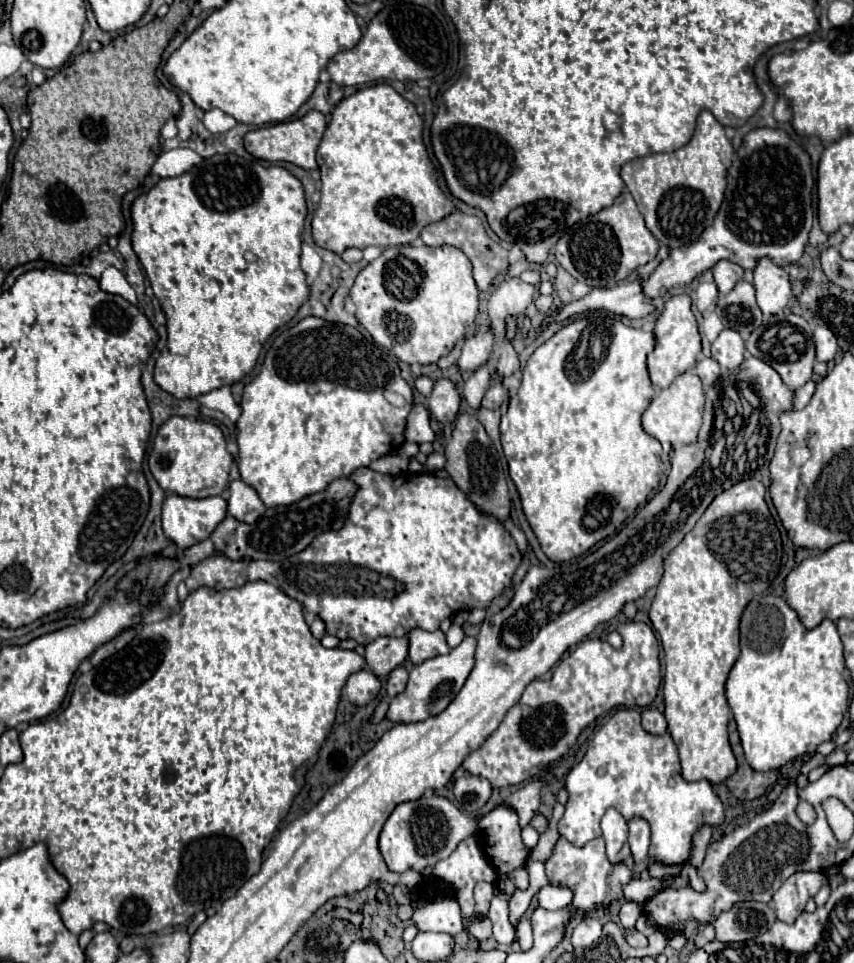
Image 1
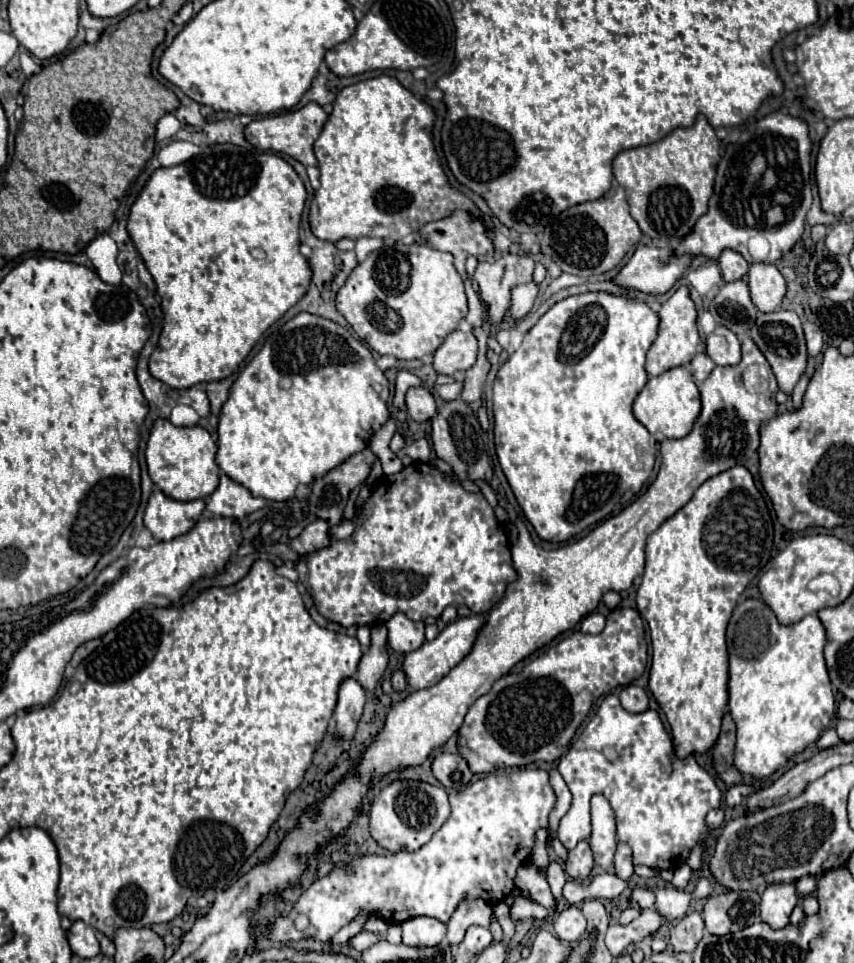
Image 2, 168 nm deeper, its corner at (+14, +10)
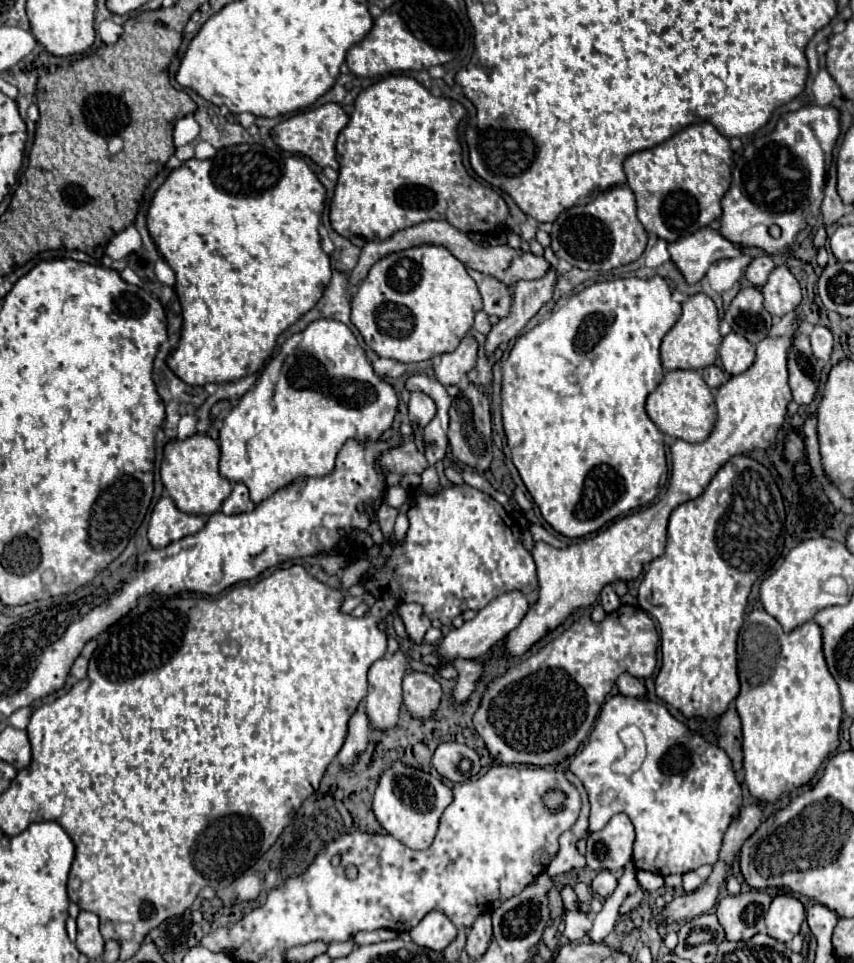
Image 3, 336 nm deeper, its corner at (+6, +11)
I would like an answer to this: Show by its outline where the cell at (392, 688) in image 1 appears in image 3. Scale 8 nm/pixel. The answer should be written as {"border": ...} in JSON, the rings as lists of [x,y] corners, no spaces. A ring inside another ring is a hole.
{"border":[[[411,671],[403,677],[403,705],[415,719],[425,721],[433,717],[441,695],[441,683],[433,675]]]}

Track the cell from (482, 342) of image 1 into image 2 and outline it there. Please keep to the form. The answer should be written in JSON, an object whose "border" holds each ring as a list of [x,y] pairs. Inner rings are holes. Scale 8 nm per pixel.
{"border":[[[451,332],[433,354],[437,374],[455,374],[471,368],[477,358],[477,338],[473,332]]]}

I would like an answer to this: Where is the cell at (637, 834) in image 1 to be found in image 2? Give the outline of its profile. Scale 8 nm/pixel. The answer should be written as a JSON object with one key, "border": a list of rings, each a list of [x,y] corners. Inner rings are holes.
{"border":[[[617,842],[615,852],[615,874],[623,880],[627,880],[633,874],[633,862],[631,862],[631,850],[627,842]]]}

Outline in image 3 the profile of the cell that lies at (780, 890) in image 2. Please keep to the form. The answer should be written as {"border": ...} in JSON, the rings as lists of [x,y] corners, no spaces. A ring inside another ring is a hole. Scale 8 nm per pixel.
{"border":[[[779,895],[771,901],[769,913],[765,917],[767,933],[781,943],[791,943],[791,939],[799,933],[803,921],[805,921],[803,905],[797,899],[785,895]]]}

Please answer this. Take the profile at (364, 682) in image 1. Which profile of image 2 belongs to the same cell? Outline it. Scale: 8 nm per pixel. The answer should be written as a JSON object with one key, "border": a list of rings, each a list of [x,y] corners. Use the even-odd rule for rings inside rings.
{"border":[[[345,678],[337,694],[339,694],[337,706],[335,706],[337,736],[353,738],[359,716],[365,706],[365,688],[355,678]]]}

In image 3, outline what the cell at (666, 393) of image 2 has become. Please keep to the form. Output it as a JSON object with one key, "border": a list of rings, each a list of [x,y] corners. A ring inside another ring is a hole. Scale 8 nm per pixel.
{"border":[[[679,369],[679,371],[665,373],[659,387],[647,397],[647,415],[663,433],[689,443],[701,443],[713,431],[717,409],[715,409],[713,393],[705,385],[703,377],[697,371]]]}

